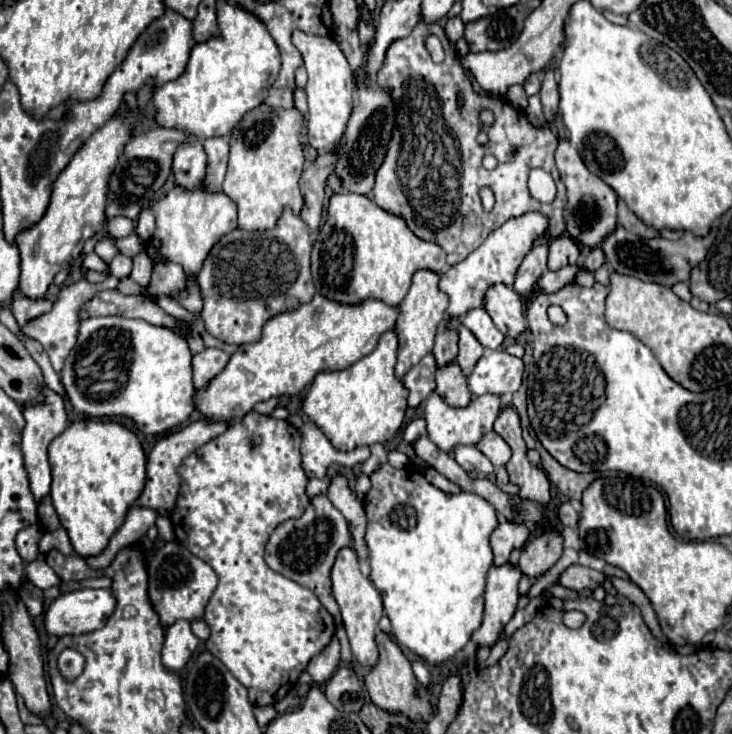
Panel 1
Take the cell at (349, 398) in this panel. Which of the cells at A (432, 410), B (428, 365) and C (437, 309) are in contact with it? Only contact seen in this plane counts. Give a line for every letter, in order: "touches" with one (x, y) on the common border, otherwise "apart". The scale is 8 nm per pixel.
A: apart
B: touches (405, 394)
C: touches (396, 355)

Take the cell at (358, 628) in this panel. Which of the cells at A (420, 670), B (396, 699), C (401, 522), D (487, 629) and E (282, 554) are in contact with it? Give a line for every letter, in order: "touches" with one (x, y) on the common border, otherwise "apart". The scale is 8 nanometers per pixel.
A: apart
B: touches (377, 650)
C: touches (377, 590)
D: apart
E: touches (331, 583)

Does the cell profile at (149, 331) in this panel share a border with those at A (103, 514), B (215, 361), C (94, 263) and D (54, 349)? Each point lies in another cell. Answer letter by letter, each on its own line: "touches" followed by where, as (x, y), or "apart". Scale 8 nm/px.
A: touches (101, 418)
B: touches (191, 374)
C: apart
D: touches (73, 347)

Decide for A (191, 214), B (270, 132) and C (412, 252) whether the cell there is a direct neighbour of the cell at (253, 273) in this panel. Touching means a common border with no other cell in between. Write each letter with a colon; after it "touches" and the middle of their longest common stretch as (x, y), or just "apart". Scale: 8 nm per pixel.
A: touches (212, 248)
B: touches (276, 222)
C: touches (310, 266)

